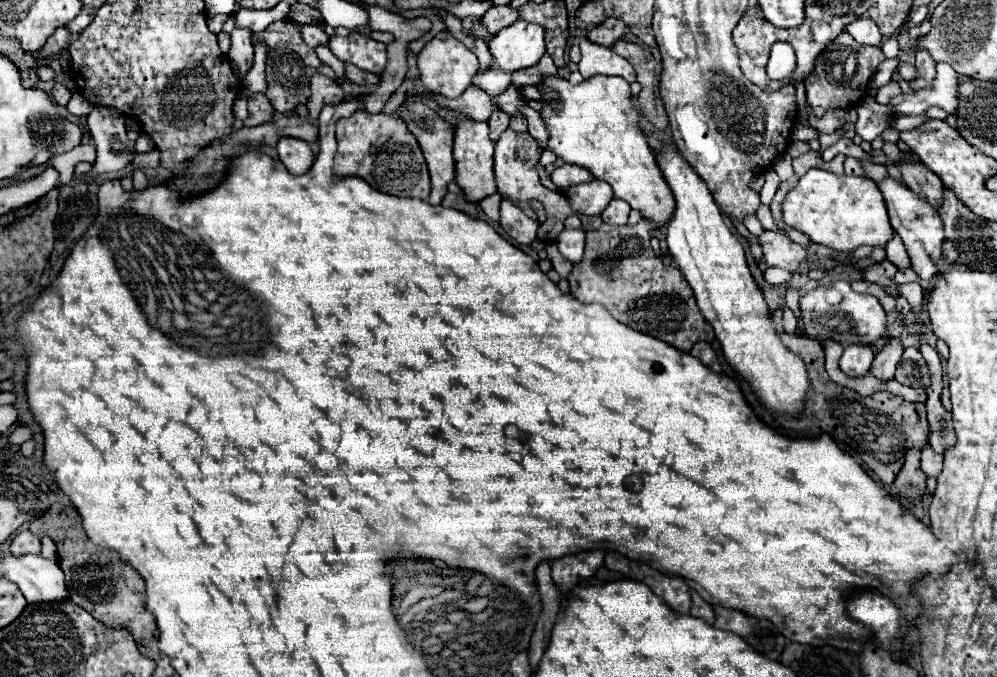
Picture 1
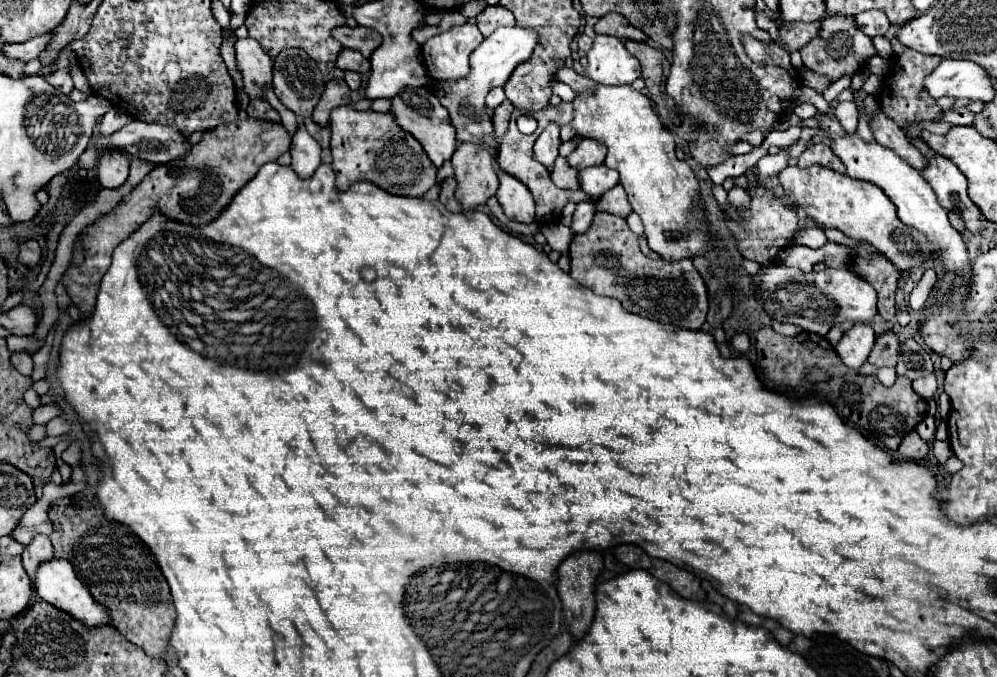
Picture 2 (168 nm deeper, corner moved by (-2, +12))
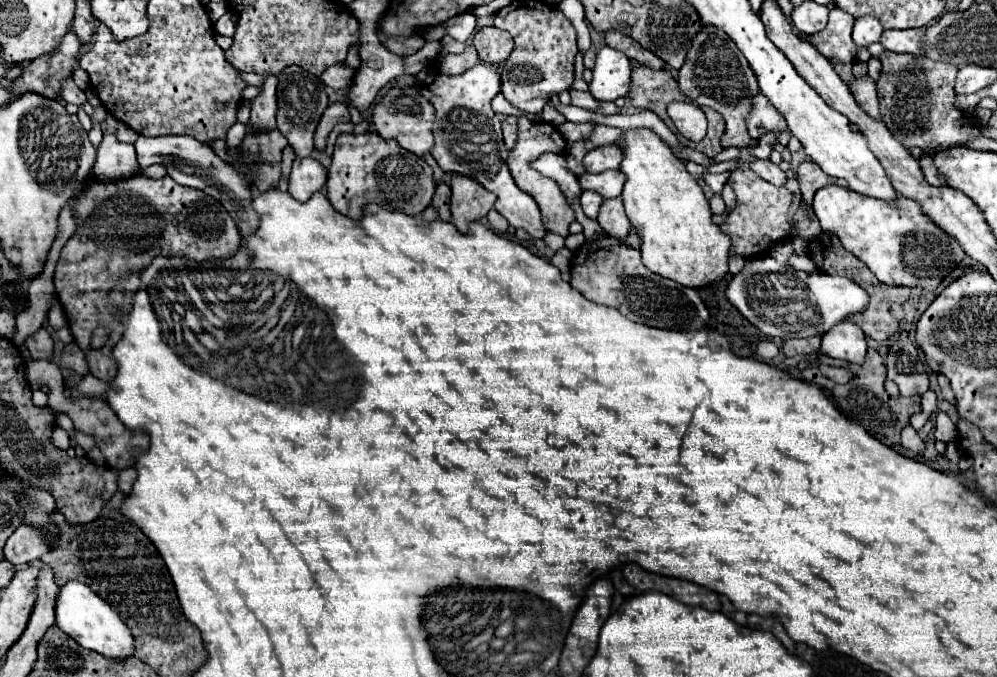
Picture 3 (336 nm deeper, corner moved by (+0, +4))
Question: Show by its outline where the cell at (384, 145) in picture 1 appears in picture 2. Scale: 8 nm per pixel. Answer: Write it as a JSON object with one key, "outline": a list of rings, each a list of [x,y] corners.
{"outline":[[[339,106],[331,112],[331,154],[337,176],[337,190],[347,190],[357,180],[369,180],[379,188],[399,196],[423,196],[437,182],[437,168],[427,158],[423,146],[399,124],[391,112],[355,110]]]}

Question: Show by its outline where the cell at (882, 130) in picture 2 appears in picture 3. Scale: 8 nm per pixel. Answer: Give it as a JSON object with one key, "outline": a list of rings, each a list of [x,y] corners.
{"outline":[[[869,76],[863,78],[853,78],[853,82],[849,84],[857,104],[873,118],[881,118],[879,114],[879,102],[877,102],[877,90],[875,90],[875,82]]]}

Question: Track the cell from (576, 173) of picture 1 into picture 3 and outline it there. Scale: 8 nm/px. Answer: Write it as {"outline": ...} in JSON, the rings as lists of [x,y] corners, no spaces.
{"outline":[[[615,144],[599,146],[591,152],[587,152],[583,164],[585,164],[587,172],[605,172],[609,168],[619,168],[621,166],[621,148]]]}

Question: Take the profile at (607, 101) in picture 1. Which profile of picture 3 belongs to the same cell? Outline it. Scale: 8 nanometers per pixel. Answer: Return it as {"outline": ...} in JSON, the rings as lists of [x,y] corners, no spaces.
{"outline":[[[627,130],[623,138],[627,146],[623,146],[625,158],[621,172],[625,172],[627,182],[621,198],[643,242],[643,264],[651,272],[689,288],[705,288],[721,282],[729,272],[727,254],[731,240],[713,222],[709,202],[695,178],[653,130]]]}

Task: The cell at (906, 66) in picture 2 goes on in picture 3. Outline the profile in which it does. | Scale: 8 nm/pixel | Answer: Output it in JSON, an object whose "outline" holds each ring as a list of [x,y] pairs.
{"outline":[[[883,52],[879,56],[883,70],[877,80],[881,120],[893,132],[893,138],[905,148],[919,146],[931,154],[941,148],[967,146],[971,140],[981,138],[981,124],[969,112],[959,110],[953,104],[953,80],[957,66],[947,62],[921,62],[921,56]]]}

